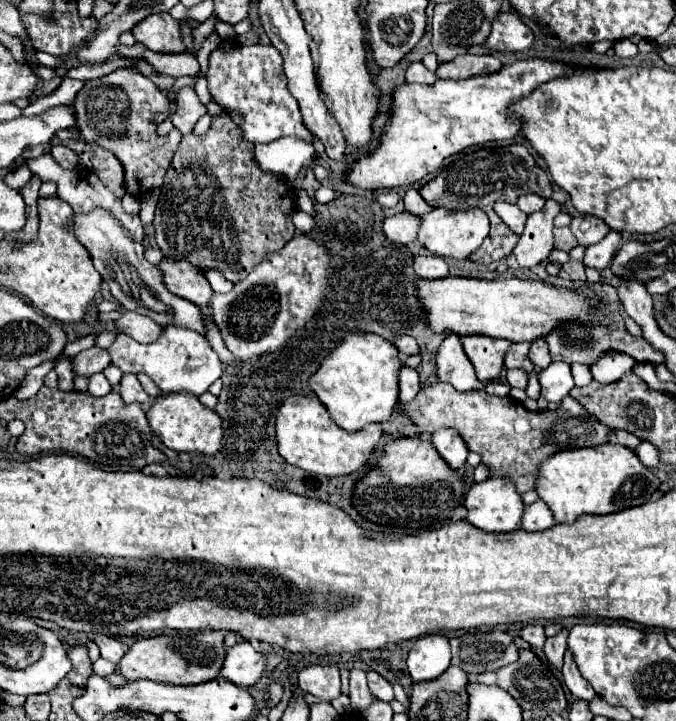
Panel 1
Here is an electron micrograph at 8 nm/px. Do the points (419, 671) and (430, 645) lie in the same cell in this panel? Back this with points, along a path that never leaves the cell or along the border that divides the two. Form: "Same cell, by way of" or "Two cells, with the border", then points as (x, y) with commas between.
Same cell, by way of (425, 673)

